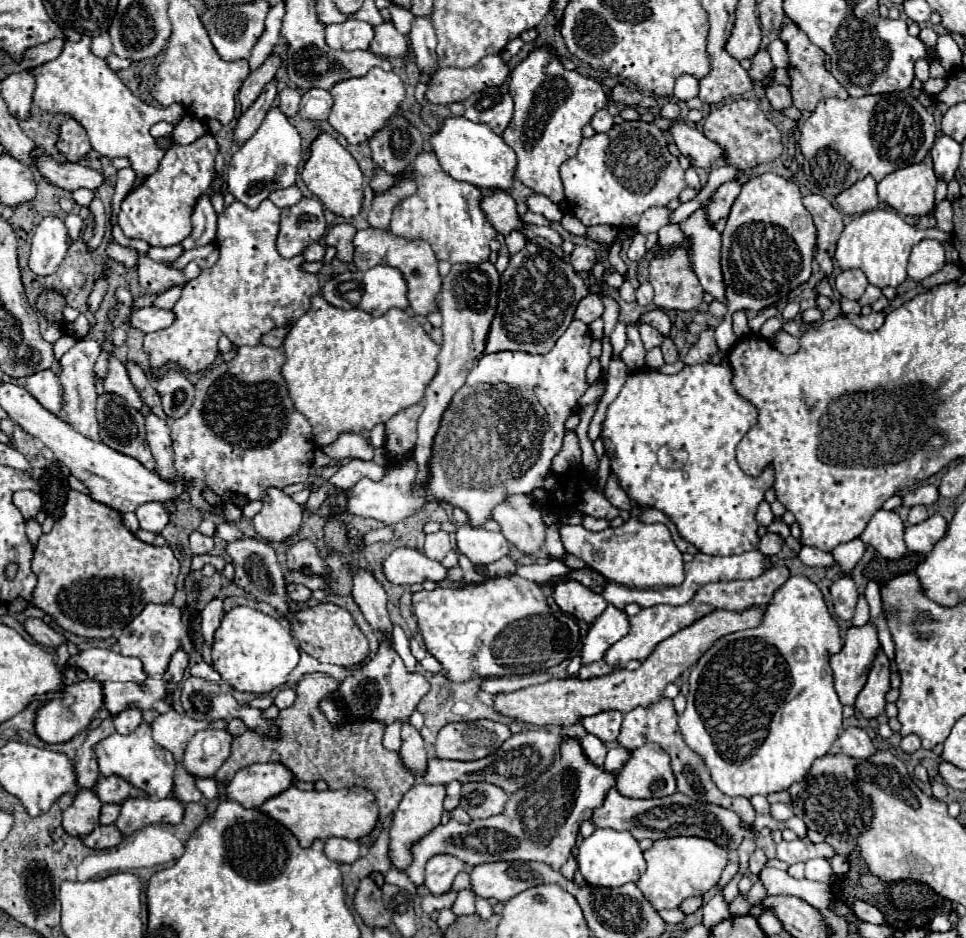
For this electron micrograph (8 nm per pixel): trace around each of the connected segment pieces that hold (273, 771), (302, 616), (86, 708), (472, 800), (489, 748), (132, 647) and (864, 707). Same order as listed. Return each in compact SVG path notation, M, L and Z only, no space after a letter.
M251 764L249 768L243 768L233 776L233 780L227 784L225 796L229 800L239 802L243 808L259 808L265 800L287 790L291 786L291 780L293 780L293 774L283 764Z
M319 604L313 608L303 608L291 618L291 630L299 646L313 658L325 664L339 664L351 668L369 656L369 644L359 630L355 618L335 604Z
M83 680L75 684L66 685L61 692L53 694L49 702L45 702L35 714L35 732L43 742L61 744L71 740L75 734L85 730L97 710L103 706L103 692L101 683L96 680Z
M469 782L461 788L461 808L471 818L489 818L501 814L509 796L487 782Z
M491 720L447 724L437 734L435 756L443 760L479 760L493 754L509 736L509 726Z
M147 604L145 610L123 628L119 636L119 648L123 656L135 656L143 662L143 668L149 676L163 674L173 652L181 646L187 636L187 626L181 620L181 610L173 604Z
M883 650L877 652L877 658L873 662L873 668L869 672L869 678L867 678L867 684L863 686L863 690L859 692L857 696L857 702L855 702L855 710L863 716L863 718L877 718L883 714L885 710L885 694L889 692L891 688L891 682L889 682L889 660L887 656L883 654Z

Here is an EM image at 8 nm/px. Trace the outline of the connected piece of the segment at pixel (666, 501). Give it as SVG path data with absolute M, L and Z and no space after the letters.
M695 364L685 366L675 376L655 370L631 372L621 394L607 408L601 436L605 442L613 442L611 452L617 456L613 458L613 472L633 502L641 508L657 508L665 512L677 526L679 534L699 552L733 556L757 550L757 506L775 480L771 466L753 478L747 476L735 460L735 446L755 422L757 408L733 388L733 370L729 364Z

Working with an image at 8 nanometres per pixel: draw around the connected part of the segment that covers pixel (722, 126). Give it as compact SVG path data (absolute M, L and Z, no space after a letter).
M739 98L739 100L713 108L711 114L703 122L703 134L707 138L715 140L717 144L721 144L727 154L725 160L741 170L751 168L755 164L763 164L763 162L773 162L775 158L779 158L783 154L783 148L785 148L775 124L765 118L761 108L757 106L757 102L745 100L745 98Z

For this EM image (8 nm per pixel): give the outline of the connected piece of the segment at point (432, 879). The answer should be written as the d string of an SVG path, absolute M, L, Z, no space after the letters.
M437 854L427 862L425 886L431 890L431 894L445 894L461 870L465 870L465 864L457 860L457 856Z

